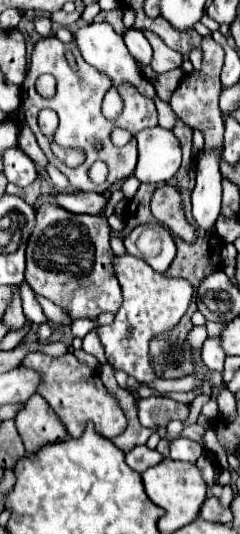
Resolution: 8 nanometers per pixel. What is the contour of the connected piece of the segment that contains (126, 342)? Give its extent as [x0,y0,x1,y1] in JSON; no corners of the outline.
[97,253,193,383]

